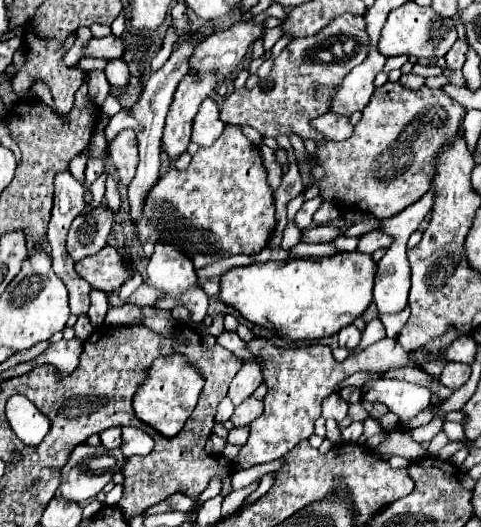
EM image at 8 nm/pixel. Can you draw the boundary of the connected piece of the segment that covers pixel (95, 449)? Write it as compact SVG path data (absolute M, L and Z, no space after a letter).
M80 444L74 448L70 460L66 462L66 466L62 468L62 484L58 488L58 494L68 500L68 502L86 502L90 498L94 498L110 480L112 480L112 472L118 472L124 464L124 456L120 452L120 448L108 450L104 446L88 446L88 444Z

